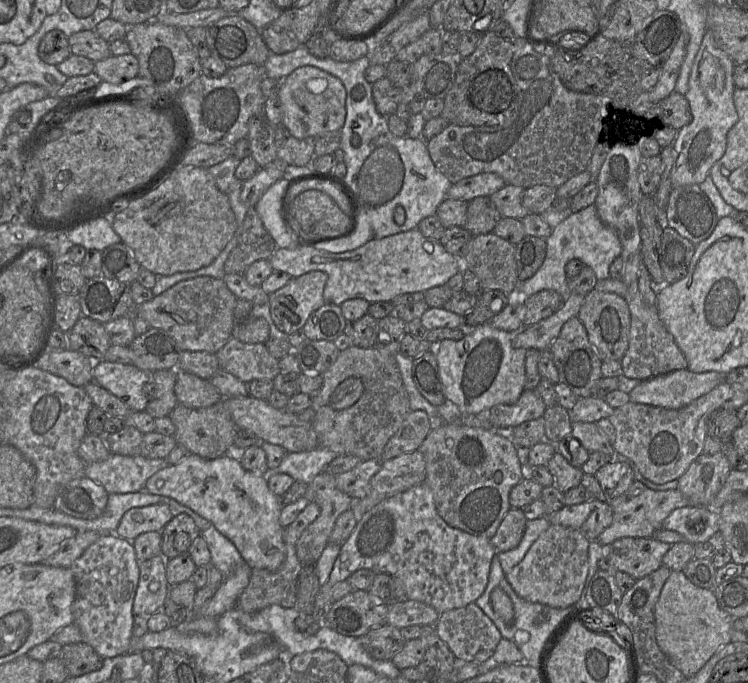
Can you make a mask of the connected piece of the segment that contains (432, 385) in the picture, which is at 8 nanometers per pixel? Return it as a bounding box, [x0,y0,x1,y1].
[412,351,446,408]

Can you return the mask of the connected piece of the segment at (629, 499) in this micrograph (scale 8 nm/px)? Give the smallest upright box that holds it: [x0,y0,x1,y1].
[598,480,690,546]

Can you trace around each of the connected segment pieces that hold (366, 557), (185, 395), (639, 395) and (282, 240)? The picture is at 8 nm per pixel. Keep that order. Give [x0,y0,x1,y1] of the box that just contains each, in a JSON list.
[[313,482,496,628],[175,369,223,408],[629,368,725,409],[255,178,298,248]]

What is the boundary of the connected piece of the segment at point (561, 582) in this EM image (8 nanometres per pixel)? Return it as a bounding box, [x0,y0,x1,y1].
[504,524,589,609]

